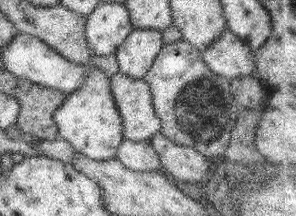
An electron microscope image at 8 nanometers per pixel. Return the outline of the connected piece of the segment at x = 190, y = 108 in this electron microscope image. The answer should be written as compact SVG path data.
M184 40L164 44L143 79L150 86L154 110L162 122L162 135L217 160L222 158L228 147L228 135L242 107L230 91L229 79L214 73L202 61L200 53L199 49Z

